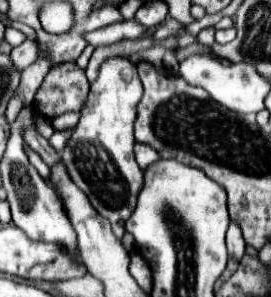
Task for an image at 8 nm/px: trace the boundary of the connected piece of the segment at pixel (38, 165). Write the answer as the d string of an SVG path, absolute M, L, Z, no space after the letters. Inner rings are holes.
M24 148L26 150L26 154L28 154L28 160L30 160L30 164L40 172L40 176L46 180L46 176L50 176L50 168L48 168L48 164L40 158L40 154L38 152L34 152L32 148Z

